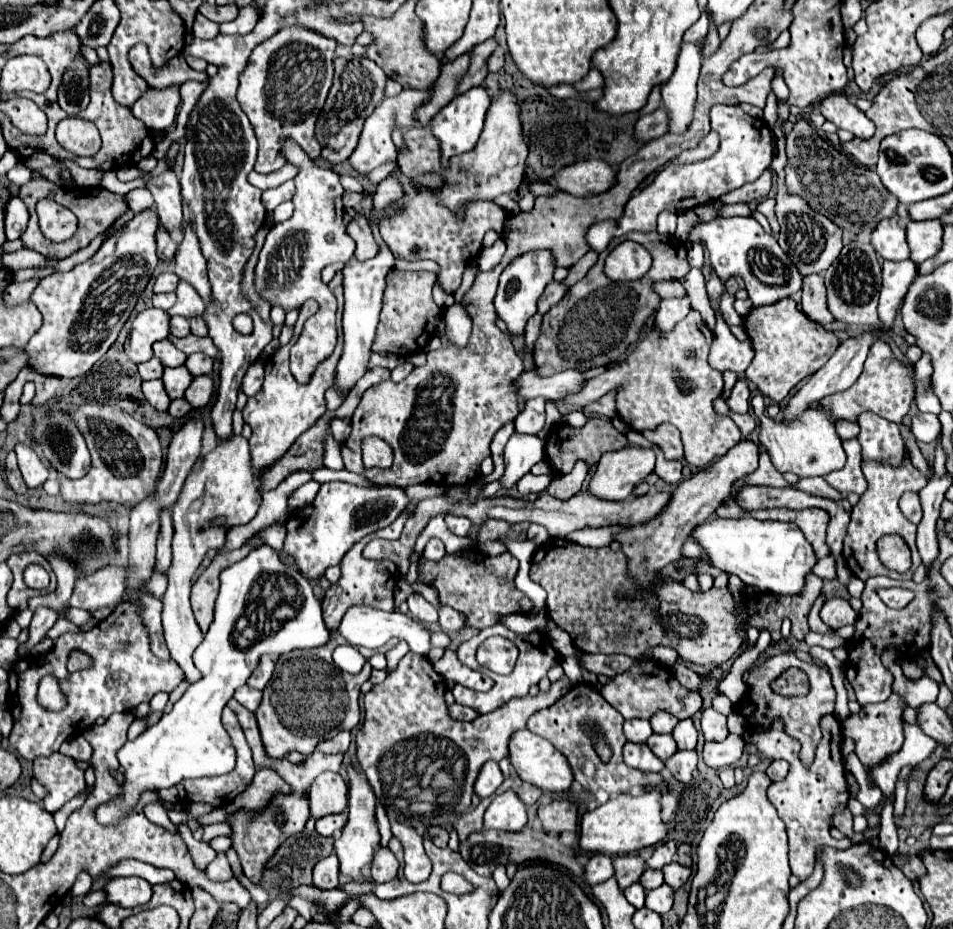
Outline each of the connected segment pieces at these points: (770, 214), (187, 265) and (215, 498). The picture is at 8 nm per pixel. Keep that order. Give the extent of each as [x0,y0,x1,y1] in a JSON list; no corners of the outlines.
[[757,199,779,237],[175,225,211,303],[163,409,261,683]]

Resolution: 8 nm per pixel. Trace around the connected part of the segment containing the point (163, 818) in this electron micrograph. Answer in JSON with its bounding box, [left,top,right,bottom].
[144,802,178,833]

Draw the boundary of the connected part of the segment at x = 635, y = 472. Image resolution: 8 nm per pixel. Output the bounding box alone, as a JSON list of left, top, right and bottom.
[589,447,655,501]

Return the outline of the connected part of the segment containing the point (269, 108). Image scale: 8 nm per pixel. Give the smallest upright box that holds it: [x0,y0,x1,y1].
[237,27,335,173]

